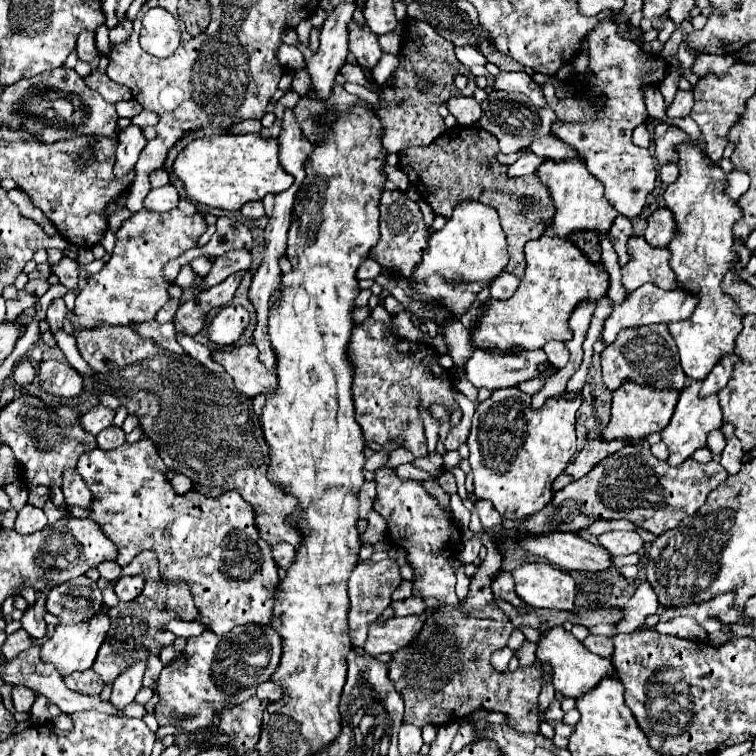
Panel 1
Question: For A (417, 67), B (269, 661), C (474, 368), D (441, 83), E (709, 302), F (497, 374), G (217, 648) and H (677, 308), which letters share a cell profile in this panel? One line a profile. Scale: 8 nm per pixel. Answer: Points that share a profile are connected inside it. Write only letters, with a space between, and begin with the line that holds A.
A D
B G
C F
E
H

